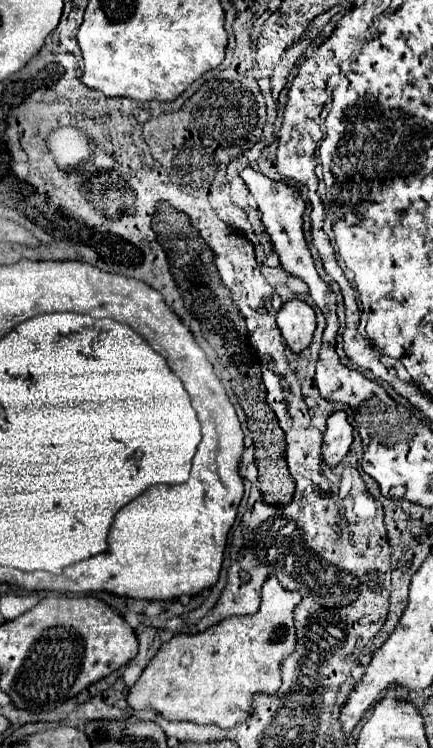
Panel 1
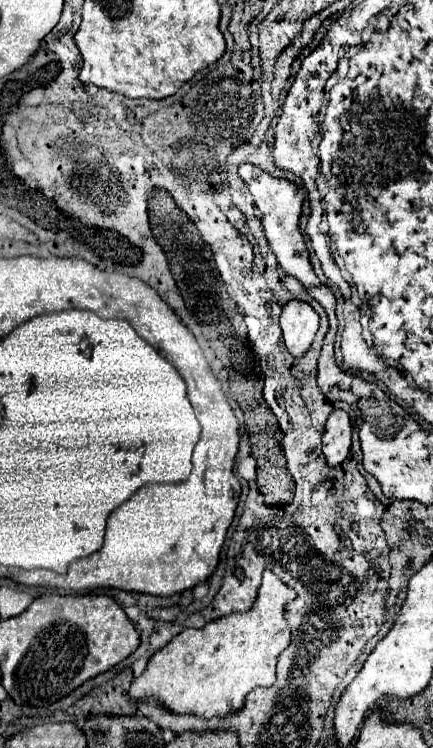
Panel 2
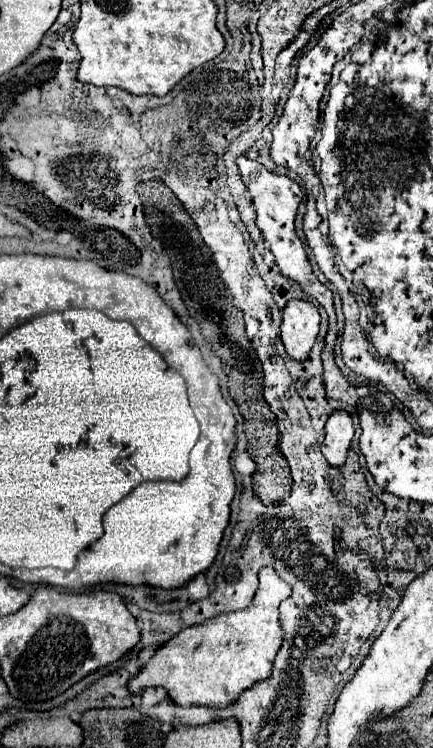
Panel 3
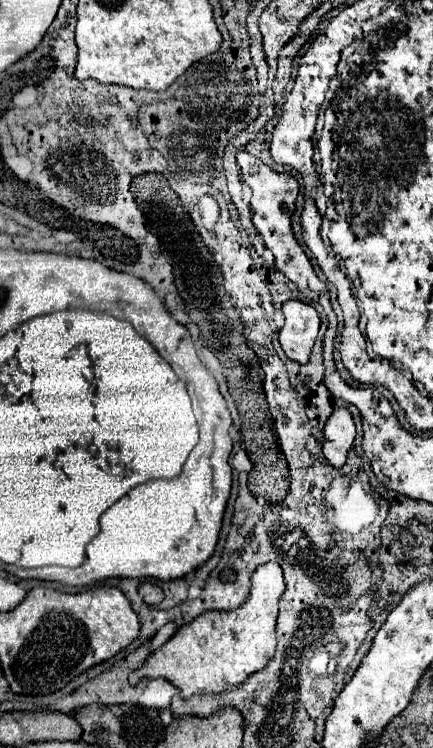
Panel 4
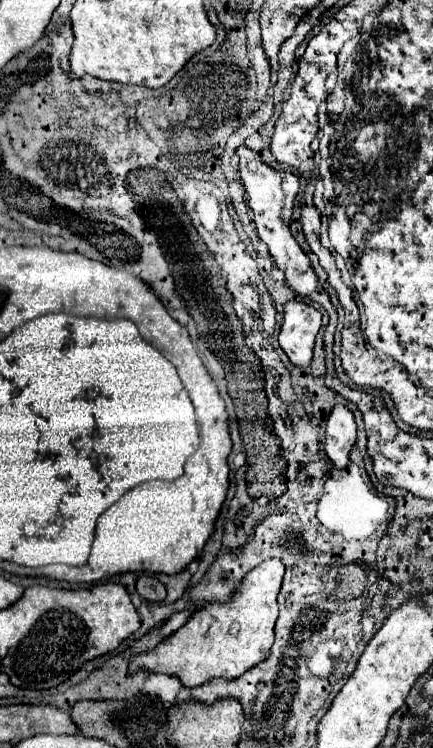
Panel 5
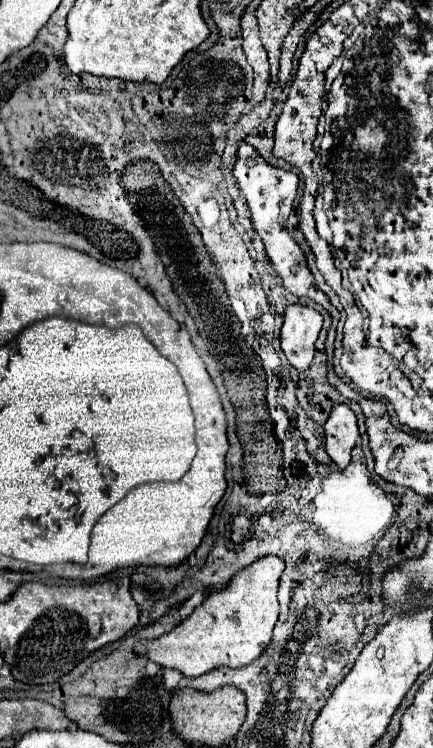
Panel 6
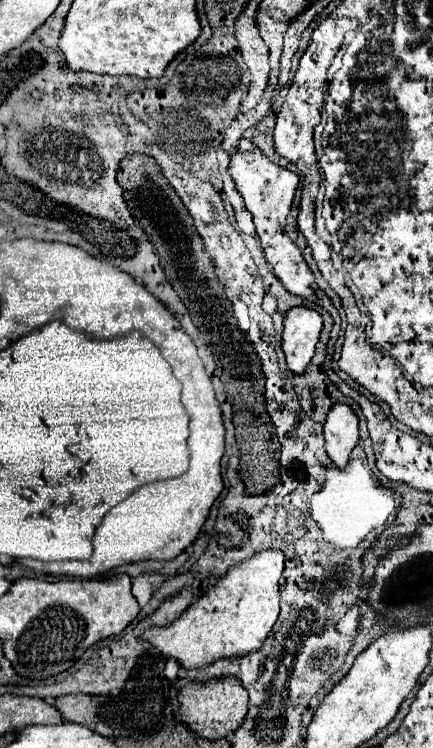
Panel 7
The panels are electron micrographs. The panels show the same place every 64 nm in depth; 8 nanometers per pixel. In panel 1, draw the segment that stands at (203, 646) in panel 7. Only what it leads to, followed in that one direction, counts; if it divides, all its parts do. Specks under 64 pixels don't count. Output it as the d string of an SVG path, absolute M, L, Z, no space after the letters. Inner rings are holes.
M268 576L268 580L264 582L262 586L262 604L260 604L260 610L252 616L232 616L232 618L226 618L222 620L220 624L204 630L204 632L198 632L198 634L176 634L170 642L162 644L160 650L156 652L156 656L148 662L146 670L142 672L142 676L138 678L138 682L130 688L126 700L128 704L134 708L134 710L144 710L144 708L152 708L156 710L158 714L162 714L164 718L168 720L190 720L190 722L196 722L196 724L216 724L220 728L234 728L236 724L244 722L248 718L248 712L252 708L252 694L254 692L276 692L280 688L280 662L284 660L284 656L292 654L294 650L294 644L296 644L296 632L294 632L294 620L292 620L292 610L296 608L296 604L302 600L300 592L290 592L290 590L284 590L280 586L278 580L274 580L272 576Z

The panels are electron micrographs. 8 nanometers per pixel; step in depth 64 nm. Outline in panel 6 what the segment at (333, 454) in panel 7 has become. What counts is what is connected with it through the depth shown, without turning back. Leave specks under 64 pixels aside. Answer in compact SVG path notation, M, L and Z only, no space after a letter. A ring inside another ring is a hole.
M338 404L332 408L332 412L324 424L326 452L336 462L338 468L348 466L350 452L360 438L356 422L358 422L356 414L346 404Z

